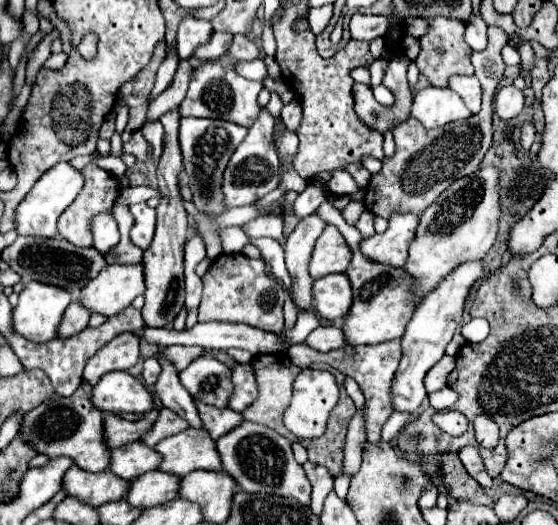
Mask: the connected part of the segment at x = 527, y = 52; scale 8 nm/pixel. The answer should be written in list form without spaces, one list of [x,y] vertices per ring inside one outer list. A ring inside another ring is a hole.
[[[527,41],[521,43],[519,55],[521,55],[521,75],[523,75],[523,71],[531,71],[531,67],[533,67],[533,49]]]

